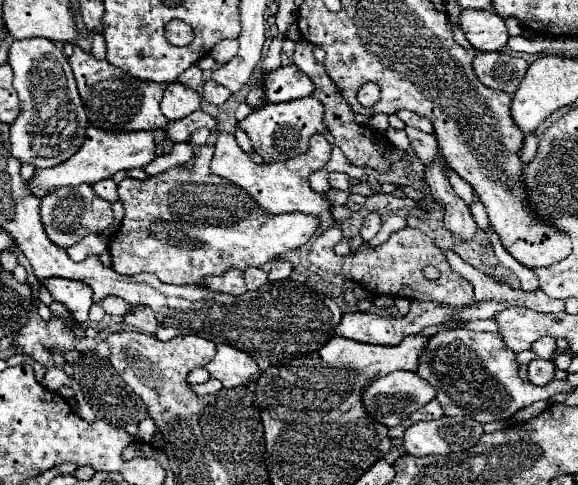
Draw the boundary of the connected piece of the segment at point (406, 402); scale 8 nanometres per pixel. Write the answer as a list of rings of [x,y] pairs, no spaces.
[[[393,371],[389,375],[377,379],[363,393],[363,405],[369,411],[369,415],[373,419],[377,419],[379,423],[387,425],[387,427],[401,425],[411,413],[415,413],[417,409],[427,405],[431,399],[435,399],[435,389],[425,379],[421,379],[417,373],[413,373],[413,371]]]

